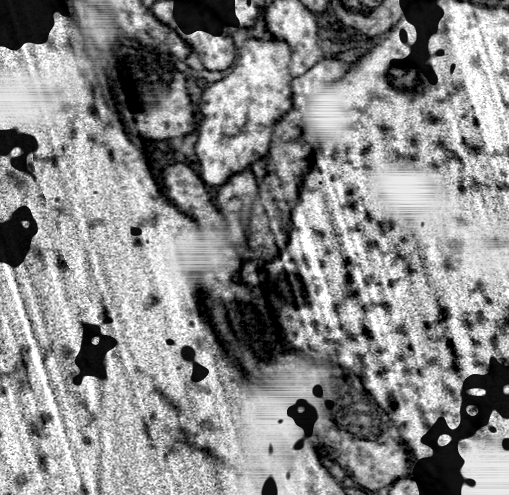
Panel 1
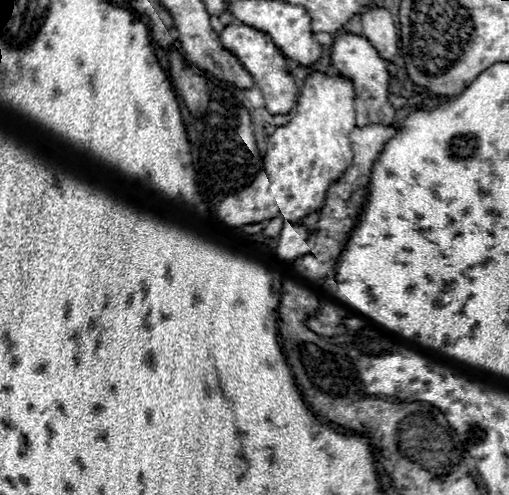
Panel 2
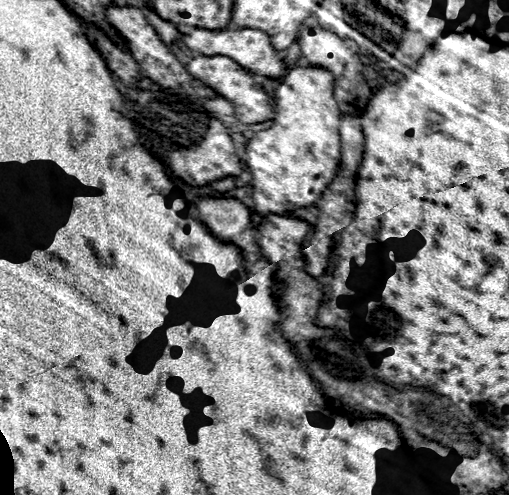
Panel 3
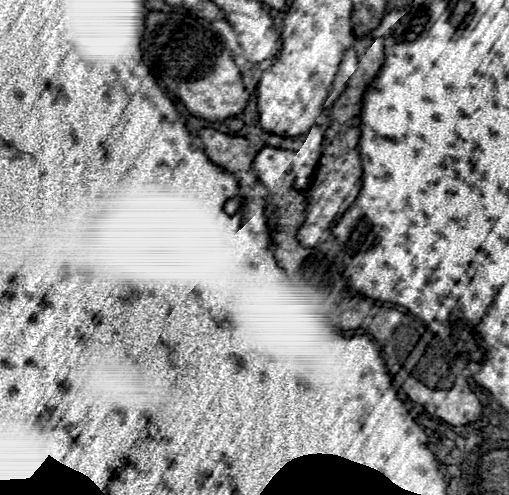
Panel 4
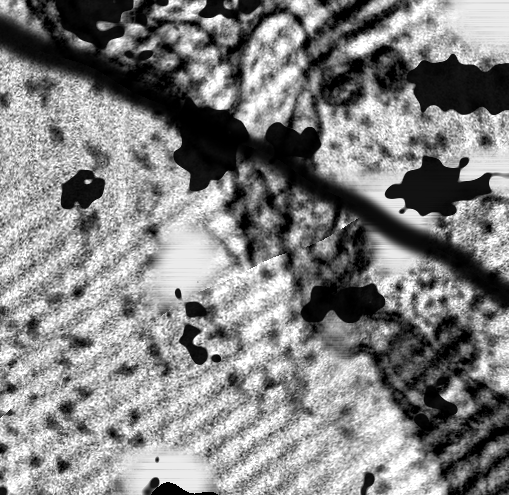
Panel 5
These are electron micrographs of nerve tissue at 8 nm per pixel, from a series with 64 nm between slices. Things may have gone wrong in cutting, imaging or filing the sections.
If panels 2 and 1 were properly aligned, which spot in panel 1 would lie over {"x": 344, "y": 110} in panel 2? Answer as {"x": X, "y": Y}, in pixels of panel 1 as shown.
{"x": 281, "y": 59}

